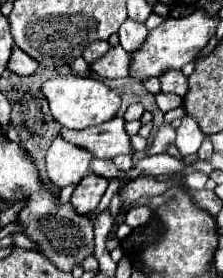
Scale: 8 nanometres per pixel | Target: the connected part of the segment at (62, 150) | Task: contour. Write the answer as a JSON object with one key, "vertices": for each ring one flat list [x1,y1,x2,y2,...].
{"vertices":[[56,137,46,153,46,171,54,187,62,189,66,185,78,185,90,173,90,153,68,145,62,137]]}

